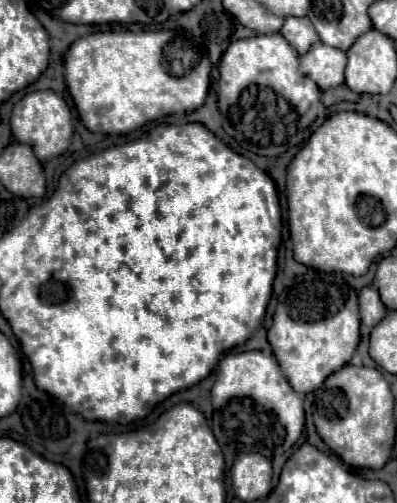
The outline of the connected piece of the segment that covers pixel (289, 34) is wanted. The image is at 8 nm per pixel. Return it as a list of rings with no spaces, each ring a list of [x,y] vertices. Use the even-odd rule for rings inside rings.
[[[287,17],[281,35],[291,47],[297,49],[299,55],[305,55],[305,51],[309,51],[309,47],[319,39],[313,23],[309,23],[307,17]]]

